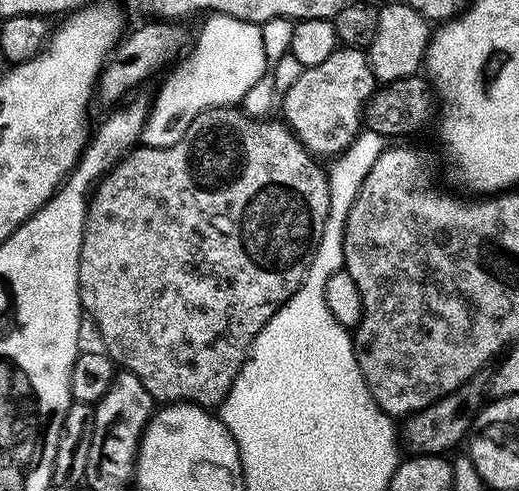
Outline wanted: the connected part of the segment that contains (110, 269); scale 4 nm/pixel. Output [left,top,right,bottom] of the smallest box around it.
[79,106,329,409]

